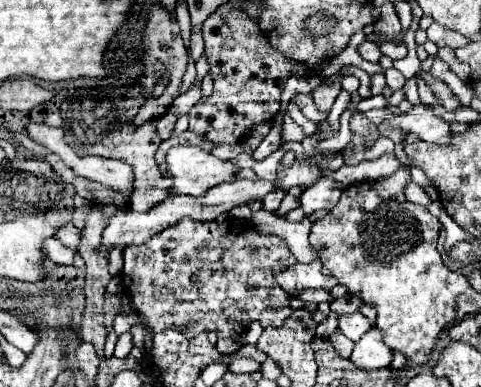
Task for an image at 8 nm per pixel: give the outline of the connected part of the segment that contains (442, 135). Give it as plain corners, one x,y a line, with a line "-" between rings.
417,105
407,113
391,115
383,125
399,129
403,135
417,135
427,143
449,143
449,123
433,115
425,105

